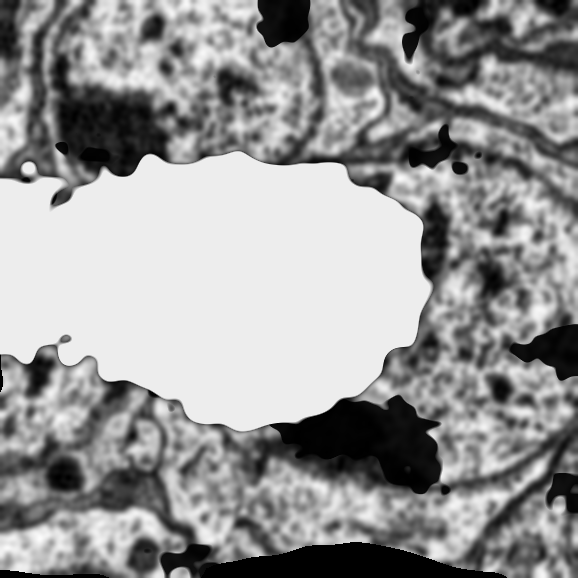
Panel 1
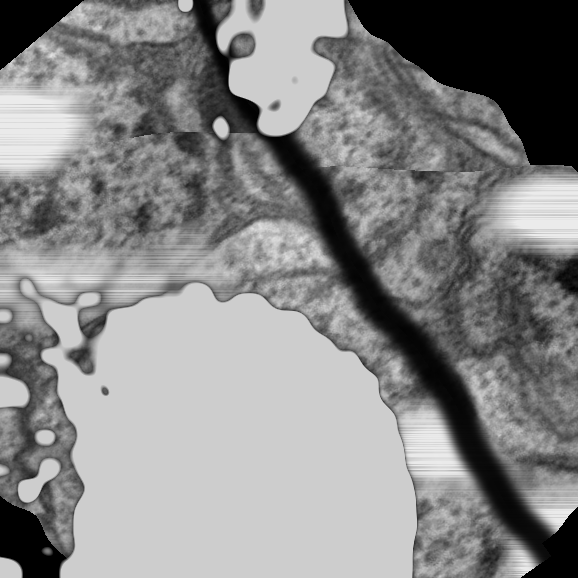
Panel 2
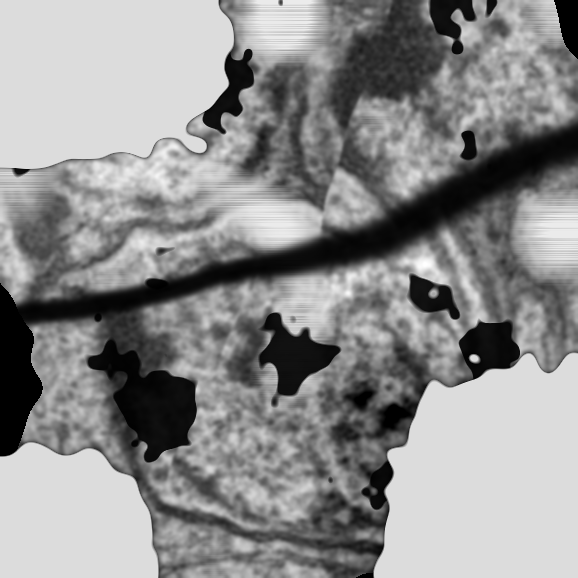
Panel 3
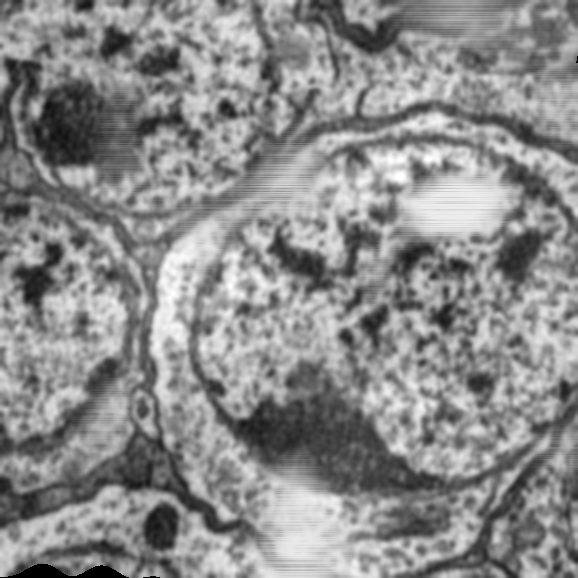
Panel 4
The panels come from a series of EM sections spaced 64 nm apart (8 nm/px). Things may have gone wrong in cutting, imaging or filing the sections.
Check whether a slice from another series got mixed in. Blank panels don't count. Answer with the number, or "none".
none

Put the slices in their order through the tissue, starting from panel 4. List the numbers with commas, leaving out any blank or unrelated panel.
4, 1, 2, 3

